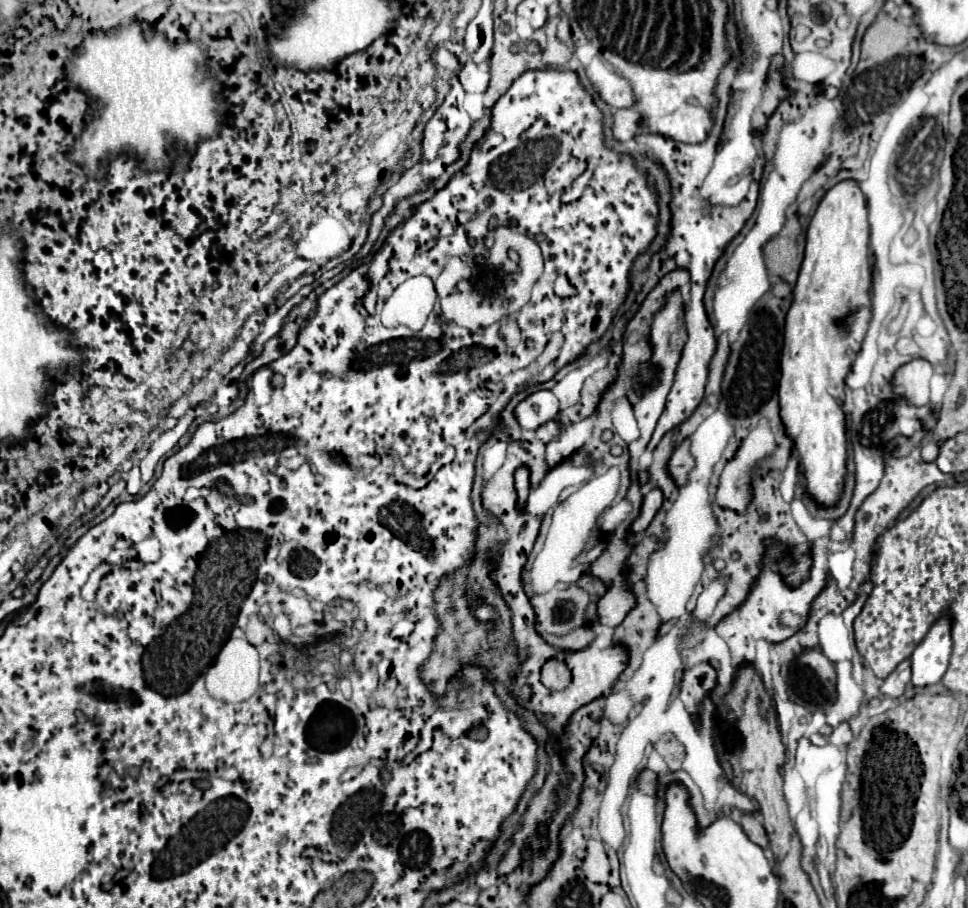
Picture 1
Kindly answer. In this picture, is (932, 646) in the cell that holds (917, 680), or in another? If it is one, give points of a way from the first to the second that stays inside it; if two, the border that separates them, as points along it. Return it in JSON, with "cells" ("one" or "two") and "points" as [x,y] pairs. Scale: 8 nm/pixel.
{"cells":"one","points":[[920,657]]}

